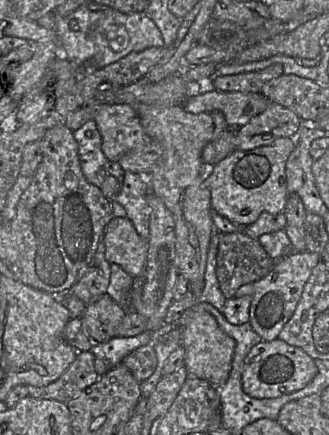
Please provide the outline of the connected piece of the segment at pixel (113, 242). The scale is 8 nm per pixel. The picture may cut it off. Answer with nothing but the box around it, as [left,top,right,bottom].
[103,217,148,278]

